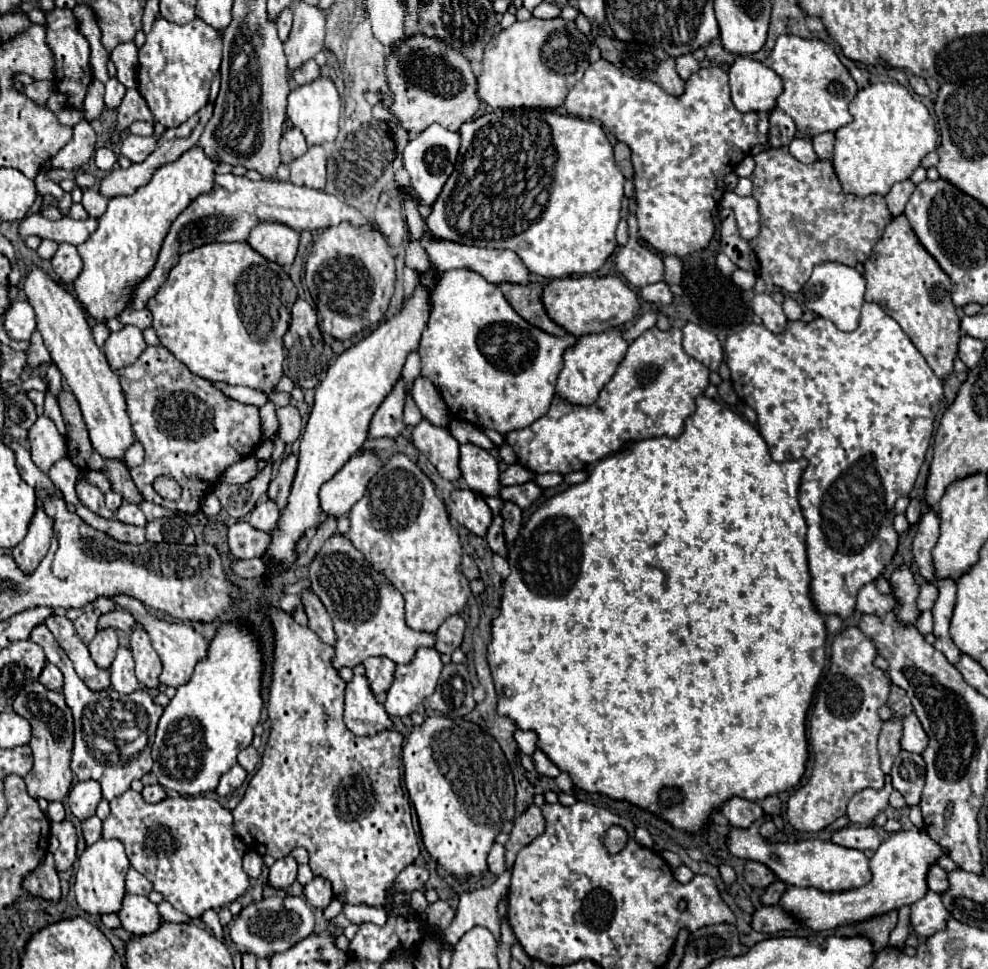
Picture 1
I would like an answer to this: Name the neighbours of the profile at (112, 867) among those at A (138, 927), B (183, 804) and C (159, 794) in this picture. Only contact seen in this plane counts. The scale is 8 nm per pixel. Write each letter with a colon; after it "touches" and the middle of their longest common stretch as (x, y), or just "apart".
A: touches (121, 903)
B: touches (122, 846)
C: apart

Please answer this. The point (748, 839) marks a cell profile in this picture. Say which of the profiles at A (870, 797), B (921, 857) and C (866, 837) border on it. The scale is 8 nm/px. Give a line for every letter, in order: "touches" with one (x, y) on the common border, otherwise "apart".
A: apart
B: touches (838, 891)
C: touches (845, 846)

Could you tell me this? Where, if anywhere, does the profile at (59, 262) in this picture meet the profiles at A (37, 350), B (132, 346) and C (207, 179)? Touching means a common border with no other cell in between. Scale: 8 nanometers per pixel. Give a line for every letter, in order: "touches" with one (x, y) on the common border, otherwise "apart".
A: apart
B: apart
C: touches (82, 262)

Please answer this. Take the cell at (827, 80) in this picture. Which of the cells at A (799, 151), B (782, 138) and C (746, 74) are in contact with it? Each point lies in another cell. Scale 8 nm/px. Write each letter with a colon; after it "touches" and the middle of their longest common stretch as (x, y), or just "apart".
A: touches (803, 136)
B: touches (790, 118)
C: touches (780, 78)

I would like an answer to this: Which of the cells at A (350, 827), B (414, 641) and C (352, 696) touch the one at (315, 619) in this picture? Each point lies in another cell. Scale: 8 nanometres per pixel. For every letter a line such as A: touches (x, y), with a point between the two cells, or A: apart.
A: touches (319, 636)
B: touches (328, 614)
C: apart

